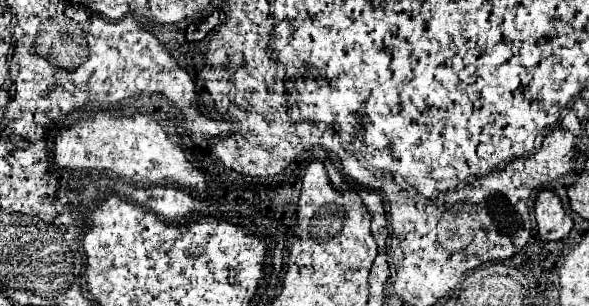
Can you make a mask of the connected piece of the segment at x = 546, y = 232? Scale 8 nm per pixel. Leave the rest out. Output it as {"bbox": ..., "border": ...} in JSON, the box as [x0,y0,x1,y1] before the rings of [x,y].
{"bbox":[534,190,572,240],"border":[[[542,190],[534,204],[538,234],[544,240],[562,240],[572,230],[572,218],[564,212],[560,198],[552,190]]]}

